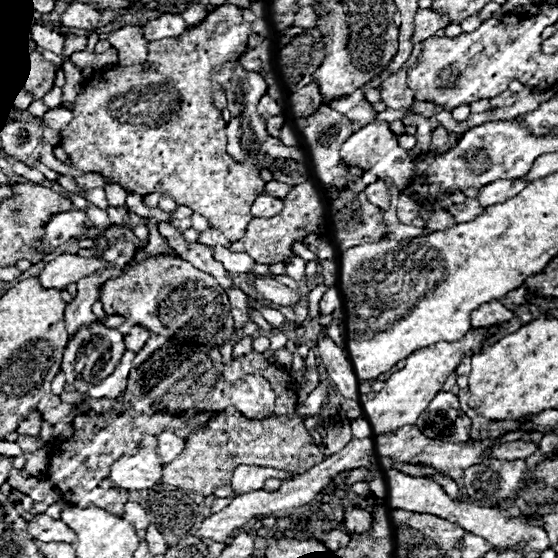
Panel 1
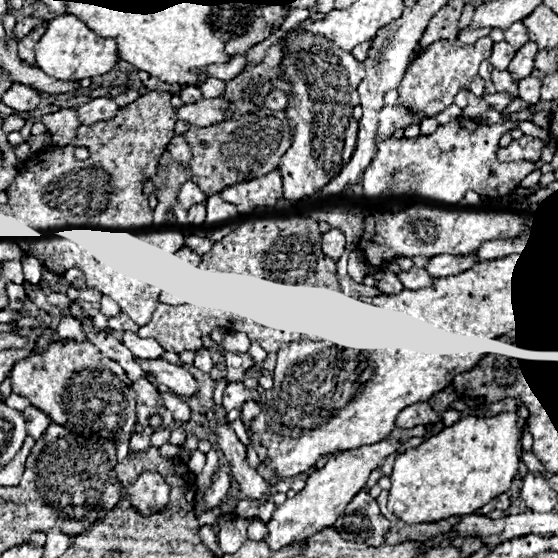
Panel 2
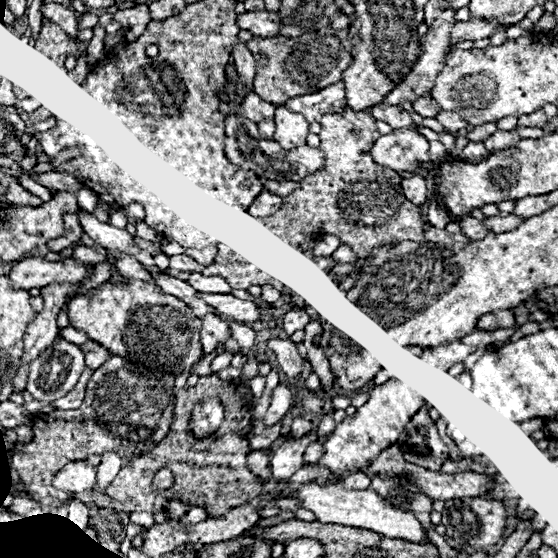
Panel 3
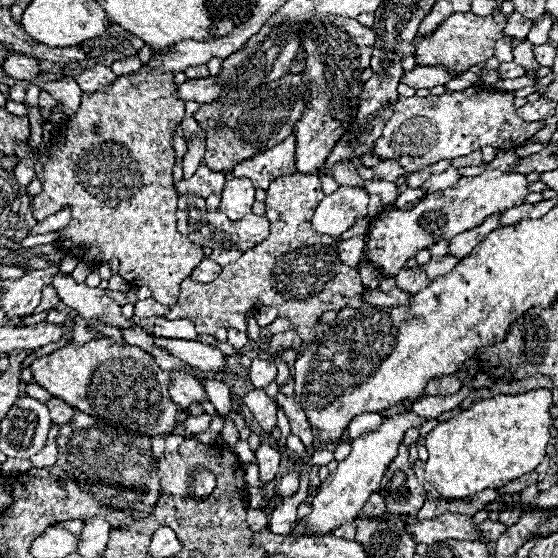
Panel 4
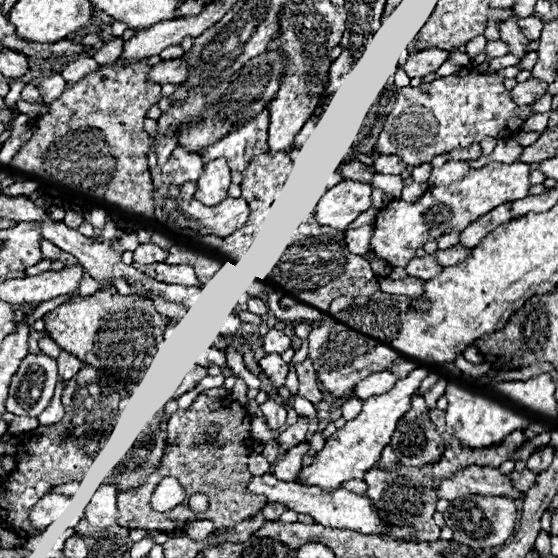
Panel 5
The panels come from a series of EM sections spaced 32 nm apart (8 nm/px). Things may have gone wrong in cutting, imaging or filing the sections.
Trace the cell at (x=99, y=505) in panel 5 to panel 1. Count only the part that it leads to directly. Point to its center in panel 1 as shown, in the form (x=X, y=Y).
(x=170, y=446)

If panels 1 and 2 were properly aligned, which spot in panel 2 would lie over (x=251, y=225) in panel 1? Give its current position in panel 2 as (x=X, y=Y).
(x=158, y=312)

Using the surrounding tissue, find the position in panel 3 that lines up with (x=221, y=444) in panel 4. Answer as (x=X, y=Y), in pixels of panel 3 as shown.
(x=238, y=379)

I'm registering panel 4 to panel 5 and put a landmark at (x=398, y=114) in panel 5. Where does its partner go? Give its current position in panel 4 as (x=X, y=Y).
(x=399, y=122)

